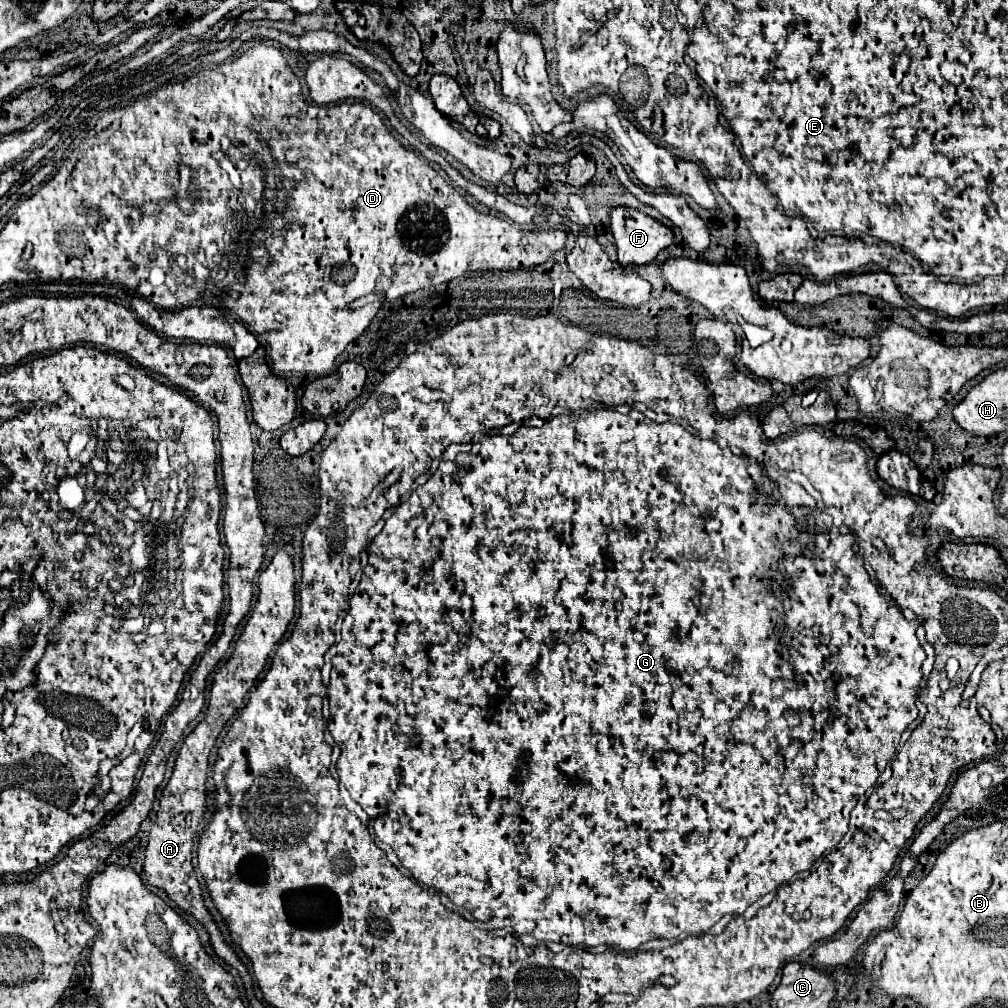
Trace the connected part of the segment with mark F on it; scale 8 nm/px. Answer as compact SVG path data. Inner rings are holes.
M624 205L612 207L612 211L610 211L610 231L612 231L614 241L616 241L618 263L622 263L622 265L630 265L630 263L646 265L646 263L654 261L658 251L668 247L672 243L672 237L674 237L672 229L668 229L660 221L644 215L642 211L634 209L634 207L624 207Z

